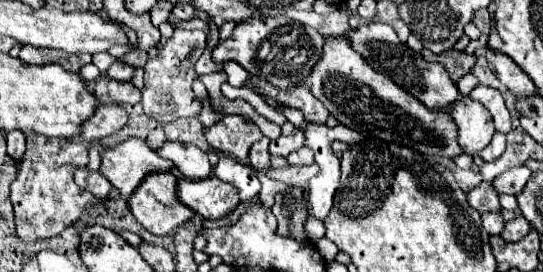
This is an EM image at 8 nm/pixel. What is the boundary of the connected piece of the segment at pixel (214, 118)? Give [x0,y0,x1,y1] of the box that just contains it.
[197,99,223,127]

